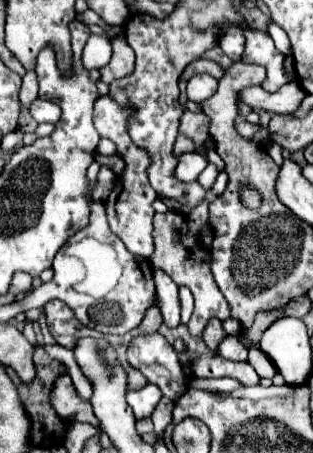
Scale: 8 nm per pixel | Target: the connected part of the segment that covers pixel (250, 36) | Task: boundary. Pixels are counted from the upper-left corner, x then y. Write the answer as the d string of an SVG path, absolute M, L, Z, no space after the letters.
M245 30L245 52L243 62L247 64L259 64L267 70L267 78L263 80L261 88L267 92L279 90L283 84L289 82L289 78L283 72L283 60L285 56L275 48L271 36L267 32L259 30Z

